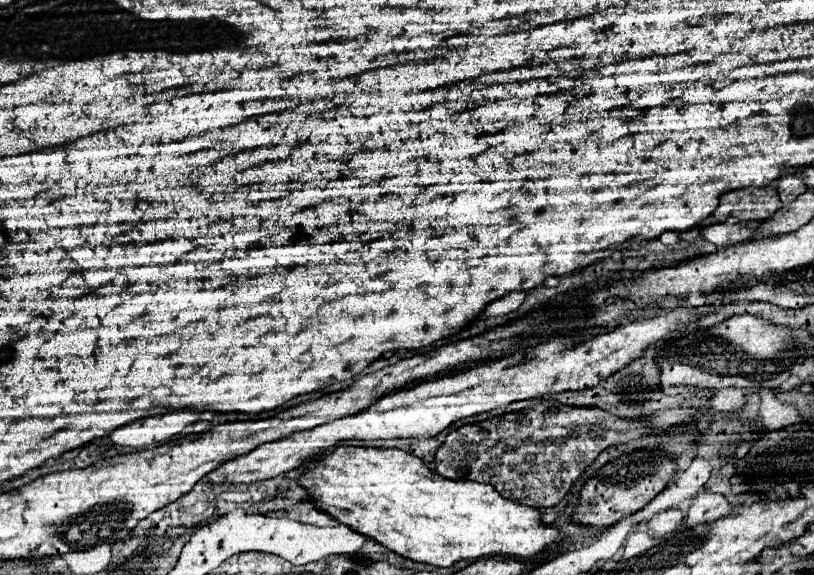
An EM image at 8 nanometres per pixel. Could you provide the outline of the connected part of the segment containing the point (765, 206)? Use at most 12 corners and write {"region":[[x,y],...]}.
{"region":[[746,187],[720,197],[722,217],[766,221],[782,209],[772,187]]}

